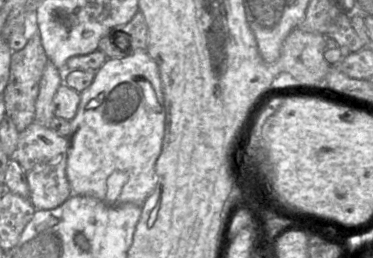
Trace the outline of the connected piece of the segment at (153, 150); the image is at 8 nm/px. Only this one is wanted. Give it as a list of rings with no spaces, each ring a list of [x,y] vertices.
[[[146,50],[121,59],[107,59],[91,85],[80,93],[75,117],[70,121],[66,175],[72,194],[93,196],[109,205],[142,205],[157,184],[156,161],[161,154],[166,109],[162,81],[156,62]]]

